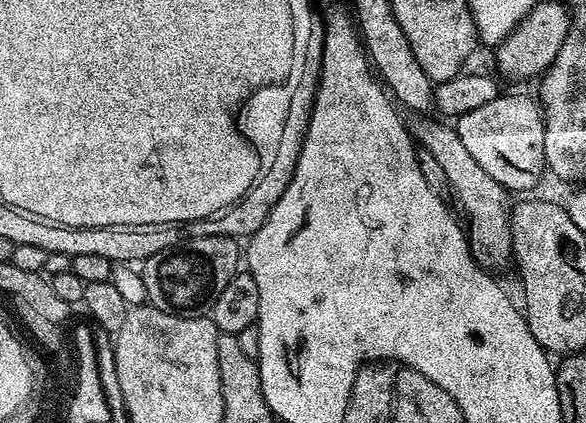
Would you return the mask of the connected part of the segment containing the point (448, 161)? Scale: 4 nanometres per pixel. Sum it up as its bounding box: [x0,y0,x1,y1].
[409,117,512,271]

